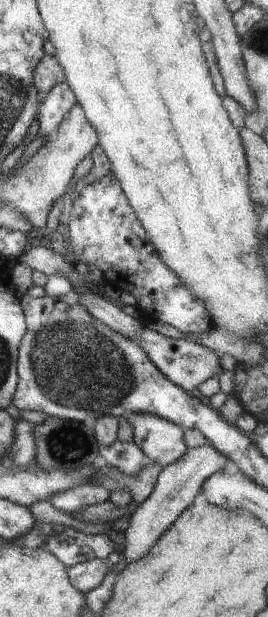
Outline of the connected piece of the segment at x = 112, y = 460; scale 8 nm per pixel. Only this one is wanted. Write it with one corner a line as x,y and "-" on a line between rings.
115,439
107,447
97,447
97,453
105,459
107,466
114,467
125,475
137,475
150,462
139,446
131,441

